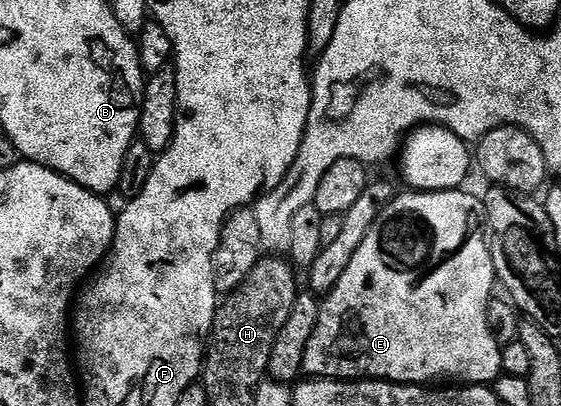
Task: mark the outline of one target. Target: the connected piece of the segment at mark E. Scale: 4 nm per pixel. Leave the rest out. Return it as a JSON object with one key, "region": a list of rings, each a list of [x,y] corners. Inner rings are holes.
{"region":[[[411,189],[411,190],[408,190],[408,191],[407,191],[407,192],[406,192],[406,193],[407,193],[407,194],[408,194],[408,195],[403,195],[403,193],[399,193],[399,194],[396,194],[396,196],[395,196],[395,198],[394,198],[394,199],[392,199],[392,200],[391,200],[391,202],[390,202],[390,203],[388,203],[388,204],[386,204],[386,206],[384,206],[384,207],[383,207],[383,208],[382,208],[382,210],[380,210],[380,212],[379,212],[379,216],[378,216],[378,217],[377,217],[377,221],[376,221],[376,222],[375,222],[375,224],[374,224],[374,225],[373,225],[373,229],[369,229],[369,233],[367,233],[367,234],[366,234],[366,235],[365,235],[365,241],[361,241],[361,245],[357,245],[357,253],[353,253],[353,261],[349,261],[349,266],[348,266],[348,267],[347,267],[347,268],[346,268],[346,269],[345,269],[345,273],[344,273],[344,275],[343,275],[343,276],[342,276],[342,277],[341,277],[341,281],[337,281],[337,285],[336,285],[336,286],[335,286],[335,287],[334,287],[334,289],[333,289],[333,290],[331,290],[331,291],[330,291],[330,293],[328,293],[328,294],[327,294],[327,296],[326,296],[326,297],[325,297],[325,298],[324,298],[324,299],[323,299],[323,300],[322,300],[322,303],[321,303],[321,306],[320,306],[320,308],[319,308],[319,320],[318,320],[318,321],[317,321],[317,325],[316,325],[316,326],[315,326],[315,328],[314,328],[314,329],[313,329],[313,337],[309,337],[309,349],[305,349],[305,361],[304,361],[304,362],[303,362],[303,370],[304,370],[304,372],[306,372],[306,374],[307,374],[307,375],[308,375],[308,376],[311,376],[311,377],[314,377],[314,378],[317,378],[317,379],[337,379],[337,380],[340,380],[340,381],[386,381],[386,382],[389,382],[389,383],[409,383],[409,384],[412,384],[412,385],[431,385],[431,384],[434,384],[434,382],[433,382],[433,381],[434,381],[434,379],[451,379],[451,380],[447,380],[447,381],[454,381],[454,382],[455,382],[455,383],[456,383],[456,384],[459,384],[459,385],[491,385],[491,384],[494,384],[494,382],[495,382],[495,380],[496,380],[496,379],[498,379],[498,378],[499,378],[499,376],[500,376],[500,374],[501,374],[501,372],[502,372],[502,370],[503,370],[503,352],[502,352],[502,350],[501,350],[501,348],[500,348],[500,345],[499,345],[499,342],[498,342],[498,341],[496,341],[496,340],[495,340],[495,338],[494,338],[494,337],[493,337],[493,333],[492,333],[492,332],[491,332],[491,330],[490,330],[490,329],[489,329],[489,325],[488,325],[488,324],[487,324],[487,306],[489,306],[489,304],[490,304],[490,303],[491,303],[491,301],[492,301],[492,298],[493,298],[493,292],[491,292],[491,290],[493,290],[493,289],[494,289],[494,287],[497,287],[497,280],[496,280],[496,278],[495,278],[495,266],[494,266],[494,265],[493,265],[493,257],[492,257],[492,256],[491,256],[491,244],[490,244],[490,242],[489,242],[489,232],[488,232],[488,230],[487,230],[487,228],[486,228],[486,226],[485,226],[485,212],[484,212],[484,209],[483,209],[483,200],[482,200],[482,198],[480,198],[480,196],[479,196],[479,195],[478,195],[478,194],[477,194],[477,195],[476,195],[476,196],[475,196],[475,195],[470,195],[470,193],[469,193],[469,192],[467,192],[467,189],[456,189],[456,190],[453,190],[453,191],[417,191],[417,190],[414,190],[414,189]]]}

